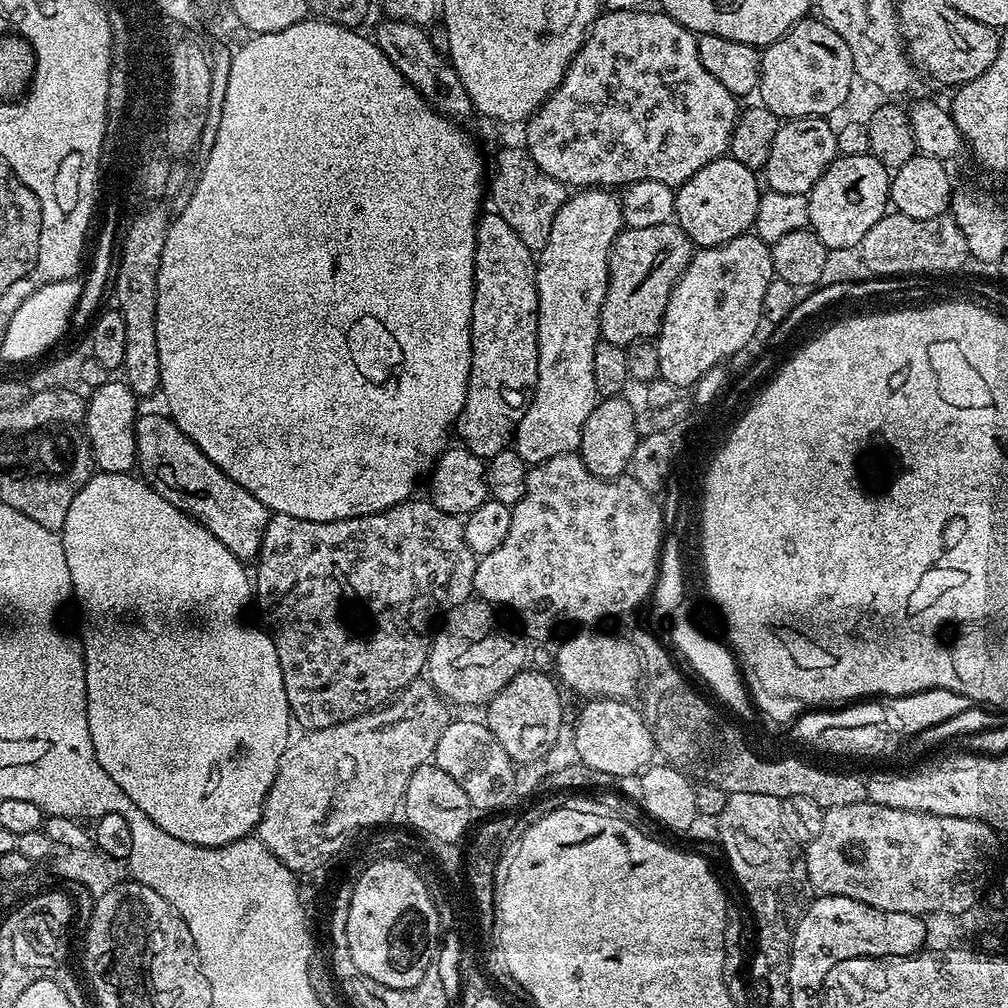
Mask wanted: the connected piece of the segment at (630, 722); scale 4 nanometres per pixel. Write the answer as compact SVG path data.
M588 698L583 701L576 716L576 729L572 744L576 747L575 759L593 770L602 770L605 778L632 776L649 767L654 756L652 735L644 721L643 711L627 699Z

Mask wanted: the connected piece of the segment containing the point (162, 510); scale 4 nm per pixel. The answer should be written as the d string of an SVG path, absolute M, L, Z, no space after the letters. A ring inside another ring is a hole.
M103 472L103 478L94 482L96 488L88 488L88 496L80 498L80 504L68 515L66 530L60 532L60 540L66 550L66 560L70 566L72 596L84 611L84 669L86 670L86 702L88 703L88 725L90 738L94 742L94 754L118 782L122 794L154 822L166 834L182 838L207 848L226 846L243 836L251 836L257 831L264 803L270 786L278 774L280 759L290 743L288 724L290 713L286 686L282 682L282 666L278 666L278 650L274 650L271 635L263 627L251 628L244 624L240 611L244 603L249 603L254 592L254 584L245 561L239 560L210 530L196 521L189 520L170 502L161 500L151 491L147 483L141 488L128 488L128 474L124 472Z

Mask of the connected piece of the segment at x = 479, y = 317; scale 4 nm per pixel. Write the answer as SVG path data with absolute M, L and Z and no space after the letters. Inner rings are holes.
M488 210L481 215L476 221L476 249L474 250L474 306L472 307L472 361L470 362L470 378L468 379L468 389L466 390L466 402L460 411L459 418L456 423L456 434L459 434L461 445L470 450L480 459L487 460L494 454L500 453L504 448L509 447L516 433L516 426L521 420L522 414L528 408L528 402L532 399L532 392L536 388L536 379L538 378L538 286L536 285L536 261L533 249L526 246L526 242L522 242L522 238L518 238L518 234L514 234L514 230L510 230L510 225L506 223L506 218L502 218L495 210Z

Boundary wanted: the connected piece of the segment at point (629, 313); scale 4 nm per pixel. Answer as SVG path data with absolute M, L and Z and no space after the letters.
M675 222L641 228L625 227L616 235L612 249L608 251L608 285L606 298L600 307L600 338L605 344L627 349L633 344L651 341L660 333L660 320L664 317L666 302L678 282L678 278L692 261L694 245Z

